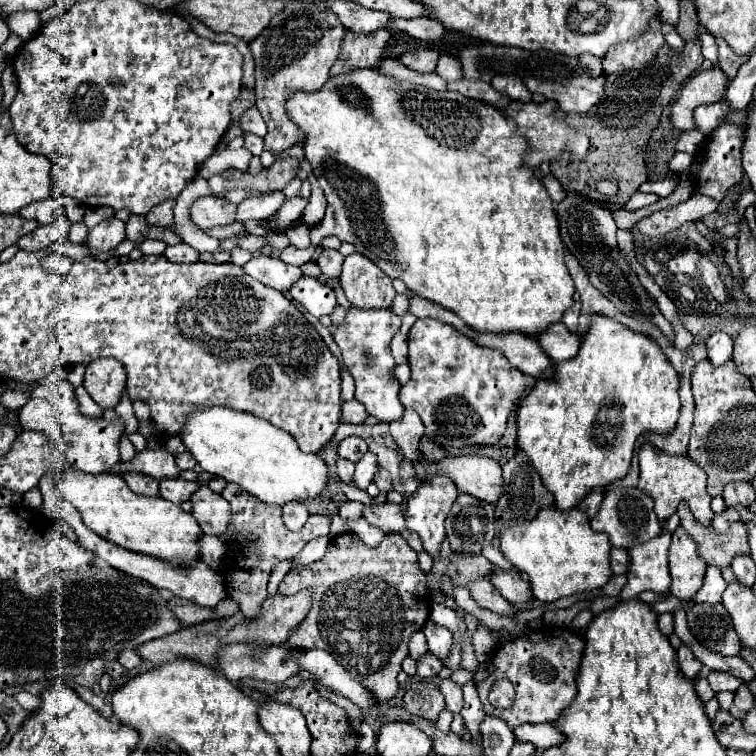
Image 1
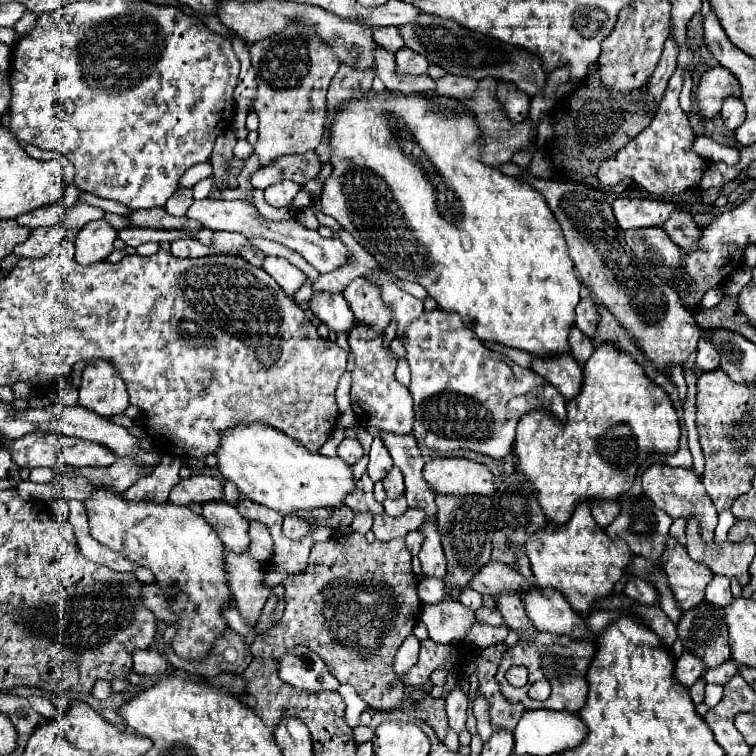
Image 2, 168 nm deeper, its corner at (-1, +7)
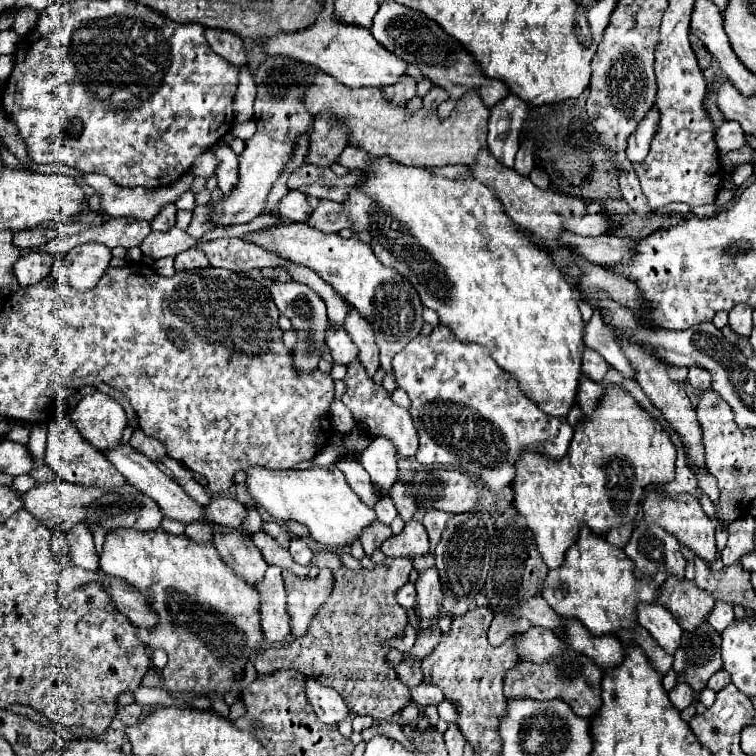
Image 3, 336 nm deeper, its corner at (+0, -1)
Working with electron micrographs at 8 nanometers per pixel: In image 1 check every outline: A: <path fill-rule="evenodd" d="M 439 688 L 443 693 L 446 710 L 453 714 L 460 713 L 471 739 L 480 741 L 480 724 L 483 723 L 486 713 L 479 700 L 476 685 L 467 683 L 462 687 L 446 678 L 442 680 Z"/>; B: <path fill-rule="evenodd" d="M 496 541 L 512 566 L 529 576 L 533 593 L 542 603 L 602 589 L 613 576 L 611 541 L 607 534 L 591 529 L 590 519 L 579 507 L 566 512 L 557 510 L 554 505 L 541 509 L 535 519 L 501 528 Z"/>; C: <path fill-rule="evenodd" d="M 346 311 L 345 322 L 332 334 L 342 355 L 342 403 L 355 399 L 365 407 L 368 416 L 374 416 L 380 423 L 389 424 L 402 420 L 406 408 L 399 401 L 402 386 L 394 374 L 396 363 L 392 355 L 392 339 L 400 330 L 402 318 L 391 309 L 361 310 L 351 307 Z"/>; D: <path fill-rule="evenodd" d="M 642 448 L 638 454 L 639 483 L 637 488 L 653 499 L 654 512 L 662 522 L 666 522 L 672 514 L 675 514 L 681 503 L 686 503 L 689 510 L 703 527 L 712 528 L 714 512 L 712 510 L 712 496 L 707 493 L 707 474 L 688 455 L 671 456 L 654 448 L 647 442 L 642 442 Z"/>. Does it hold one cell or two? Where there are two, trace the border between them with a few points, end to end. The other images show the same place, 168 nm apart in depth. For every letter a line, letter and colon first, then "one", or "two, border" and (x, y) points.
A: two, border (462, 687), (463, 704), (460, 713)
B: one
C: two, border (341, 362), (353, 379), (354, 398)
D: one

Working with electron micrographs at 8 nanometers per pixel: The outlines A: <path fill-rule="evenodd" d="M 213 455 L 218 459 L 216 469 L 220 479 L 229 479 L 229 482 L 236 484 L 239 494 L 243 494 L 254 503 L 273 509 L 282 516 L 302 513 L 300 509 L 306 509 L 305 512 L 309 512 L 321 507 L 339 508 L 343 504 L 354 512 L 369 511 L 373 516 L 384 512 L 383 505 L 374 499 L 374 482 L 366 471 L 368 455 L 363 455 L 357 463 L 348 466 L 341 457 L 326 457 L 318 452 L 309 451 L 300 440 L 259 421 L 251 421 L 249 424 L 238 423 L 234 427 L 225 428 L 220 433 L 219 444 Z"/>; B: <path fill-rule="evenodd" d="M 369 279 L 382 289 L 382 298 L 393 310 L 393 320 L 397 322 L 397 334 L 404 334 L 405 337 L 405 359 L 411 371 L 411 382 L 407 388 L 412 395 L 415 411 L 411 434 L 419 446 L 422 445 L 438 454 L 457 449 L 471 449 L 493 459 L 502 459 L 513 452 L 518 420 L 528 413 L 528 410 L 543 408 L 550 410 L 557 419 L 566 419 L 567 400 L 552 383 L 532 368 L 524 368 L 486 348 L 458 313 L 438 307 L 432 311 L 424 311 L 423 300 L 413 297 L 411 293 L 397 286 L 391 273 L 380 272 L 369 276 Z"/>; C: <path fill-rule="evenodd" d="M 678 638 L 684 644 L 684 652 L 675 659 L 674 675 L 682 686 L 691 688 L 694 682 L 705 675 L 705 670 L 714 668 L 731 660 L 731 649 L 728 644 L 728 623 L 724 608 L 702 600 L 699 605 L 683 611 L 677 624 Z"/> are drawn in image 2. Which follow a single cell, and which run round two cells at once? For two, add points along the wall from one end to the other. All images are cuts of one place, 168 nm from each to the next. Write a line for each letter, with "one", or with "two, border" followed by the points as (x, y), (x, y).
A: two, border (349, 466), (354, 487), (344, 497), (345, 503)
B: two, border (424, 311), (412, 322), (402, 333)
C: two, border (685, 650), (695, 654), (707, 668)

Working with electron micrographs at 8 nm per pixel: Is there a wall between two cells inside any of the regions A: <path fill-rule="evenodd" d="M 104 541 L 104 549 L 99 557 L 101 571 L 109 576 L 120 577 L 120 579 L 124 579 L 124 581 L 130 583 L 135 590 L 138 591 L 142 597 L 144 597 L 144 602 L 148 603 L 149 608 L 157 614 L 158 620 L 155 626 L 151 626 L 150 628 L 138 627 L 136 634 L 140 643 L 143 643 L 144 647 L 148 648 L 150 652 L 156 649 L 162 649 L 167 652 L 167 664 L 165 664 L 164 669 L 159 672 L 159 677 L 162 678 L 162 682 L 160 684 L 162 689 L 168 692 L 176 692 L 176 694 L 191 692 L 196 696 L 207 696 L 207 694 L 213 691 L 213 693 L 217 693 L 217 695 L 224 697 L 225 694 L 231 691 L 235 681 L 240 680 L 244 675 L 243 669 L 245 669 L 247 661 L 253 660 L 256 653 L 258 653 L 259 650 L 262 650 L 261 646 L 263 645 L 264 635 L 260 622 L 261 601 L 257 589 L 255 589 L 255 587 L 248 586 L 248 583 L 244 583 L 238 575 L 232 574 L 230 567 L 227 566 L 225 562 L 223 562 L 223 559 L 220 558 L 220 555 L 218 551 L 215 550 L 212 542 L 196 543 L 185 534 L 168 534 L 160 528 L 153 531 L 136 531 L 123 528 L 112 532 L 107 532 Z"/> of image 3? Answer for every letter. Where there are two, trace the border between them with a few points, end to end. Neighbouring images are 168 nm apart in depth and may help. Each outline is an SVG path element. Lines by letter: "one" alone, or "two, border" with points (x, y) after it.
A: one

